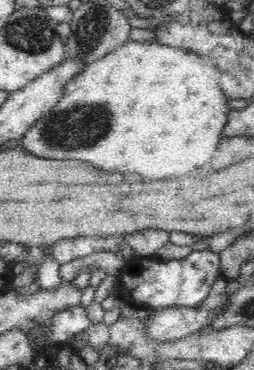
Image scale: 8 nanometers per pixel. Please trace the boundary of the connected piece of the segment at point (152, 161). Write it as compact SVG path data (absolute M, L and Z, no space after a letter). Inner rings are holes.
M127 41L120 46L114 47L105 57L88 65L86 71L72 82L72 85L66 90L65 98L40 121L37 121L27 133L21 138L21 147L27 153L35 157L45 159L79 159L79 161L87 161L93 163L99 169L105 171L137 171L137 173L161 173L163 177L169 173L189 173L191 169L209 163L221 141L225 139L225 129L229 126L229 114L234 109L231 107L231 100L224 91L222 85L222 72L217 64L208 64L204 61L204 57L199 52L185 50L185 48L171 47L169 44L160 44L159 42L136 42ZM113 127L113 133L105 133L105 129Z

